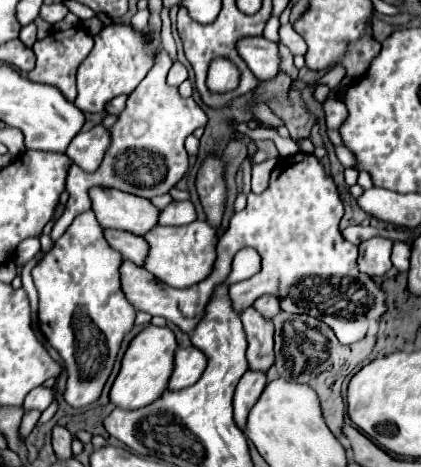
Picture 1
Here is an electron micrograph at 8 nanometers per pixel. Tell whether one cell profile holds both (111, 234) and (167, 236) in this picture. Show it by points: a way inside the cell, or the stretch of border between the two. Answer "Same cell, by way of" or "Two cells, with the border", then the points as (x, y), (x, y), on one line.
Two cells, with the border (143, 267), (145, 265), (146, 259), (148, 258), (148, 253), (150, 252), (150, 244), (149, 241), (146, 241), (145, 237)

